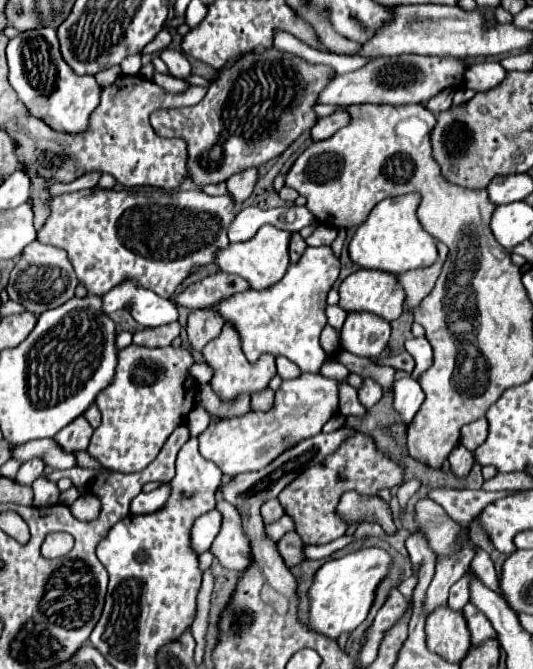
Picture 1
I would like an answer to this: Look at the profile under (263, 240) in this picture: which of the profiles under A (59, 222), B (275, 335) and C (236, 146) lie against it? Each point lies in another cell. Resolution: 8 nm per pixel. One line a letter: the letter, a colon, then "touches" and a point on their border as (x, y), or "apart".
A: touches (218, 251)
B: touches (272, 284)
C: apart

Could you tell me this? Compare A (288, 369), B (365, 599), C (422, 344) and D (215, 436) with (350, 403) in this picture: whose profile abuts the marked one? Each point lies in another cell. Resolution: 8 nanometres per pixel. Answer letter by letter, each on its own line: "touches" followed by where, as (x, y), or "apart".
A: apart
B: apart
C: apart
D: touches (337, 396)

